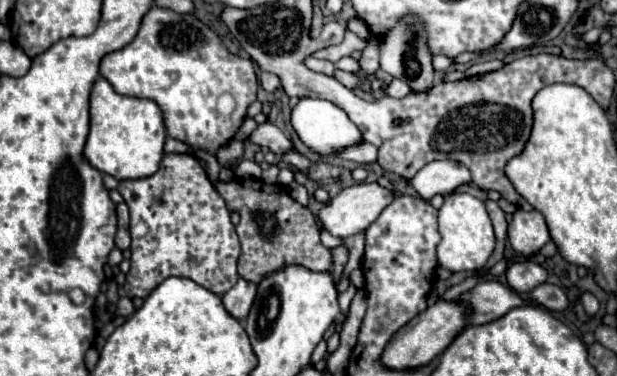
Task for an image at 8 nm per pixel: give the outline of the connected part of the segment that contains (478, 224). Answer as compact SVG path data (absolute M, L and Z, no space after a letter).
M450 193L450 195L446 195L446 201L438 211L438 223L440 223L440 235L442 235L442 241L438 243L438 263L440 263L440 267L444 267L448 271L474 271L474 269L480 269L480 267L486 265L486 261L494 253L496 235L494 235L492 221L490 221L488 211L486 211L482 201L478 201L476 197L472 197L468 193Z

